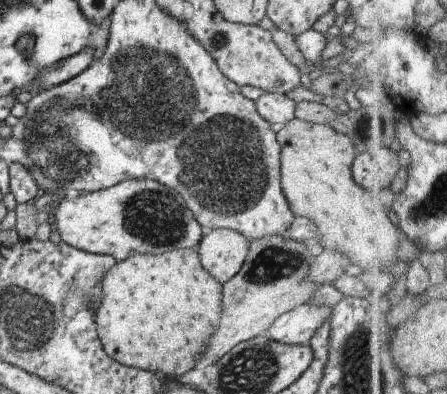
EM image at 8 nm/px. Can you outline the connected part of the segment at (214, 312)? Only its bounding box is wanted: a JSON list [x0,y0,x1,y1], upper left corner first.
[95,248,223,378]

